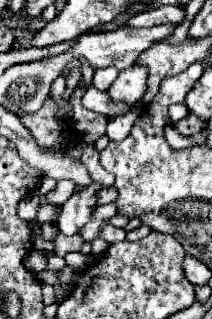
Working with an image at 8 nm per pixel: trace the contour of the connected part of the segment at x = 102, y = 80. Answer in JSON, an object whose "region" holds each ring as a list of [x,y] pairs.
{"region":[[[105,68],[105,70],[95,70],[95,78],[93,78],[93,86],[97,90],[107,90],[115,78],[117,78],[119,70],[117,68]]]}

